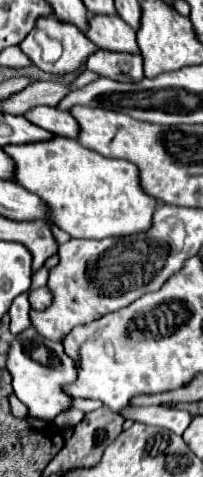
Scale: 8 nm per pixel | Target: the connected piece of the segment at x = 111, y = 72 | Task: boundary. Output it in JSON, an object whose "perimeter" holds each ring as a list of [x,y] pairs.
{"perimeter":[[[102,48],[86,58],[86,68],[116,82],[136,82],[144,76],[140,54],[124,54]]]}

